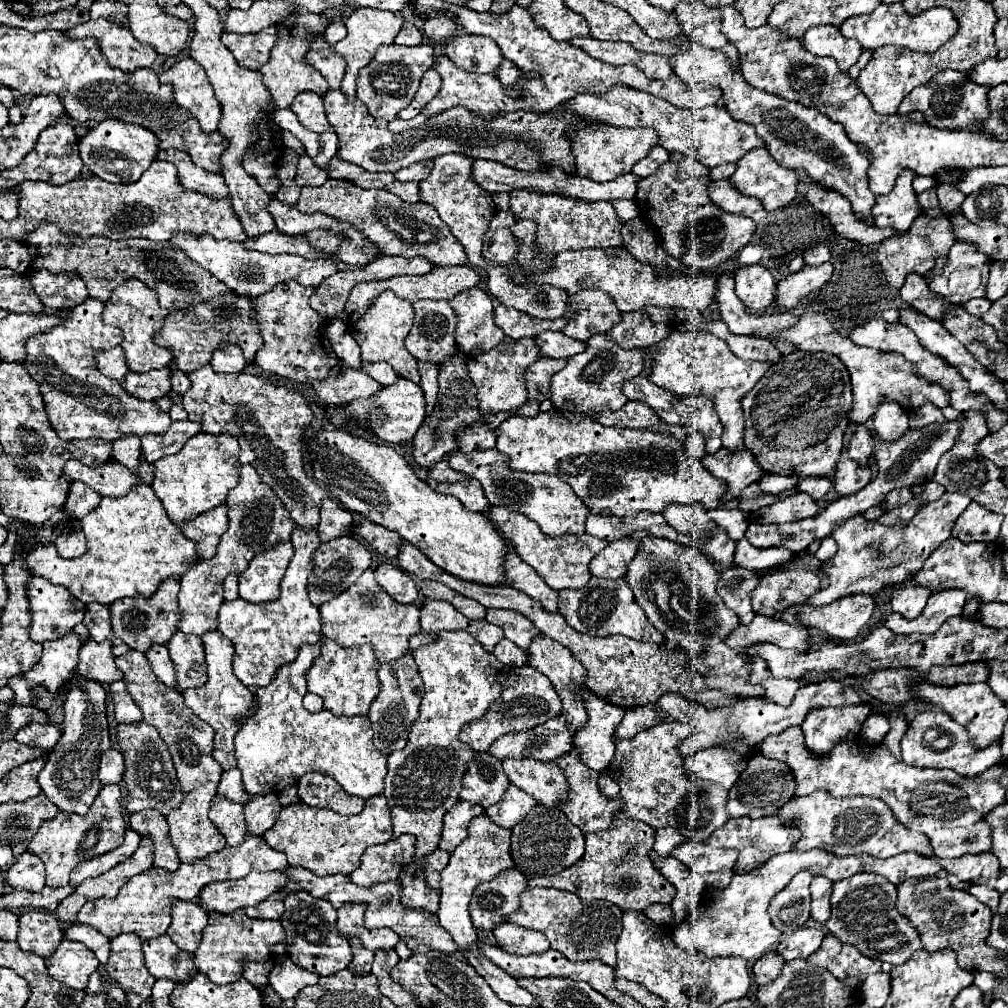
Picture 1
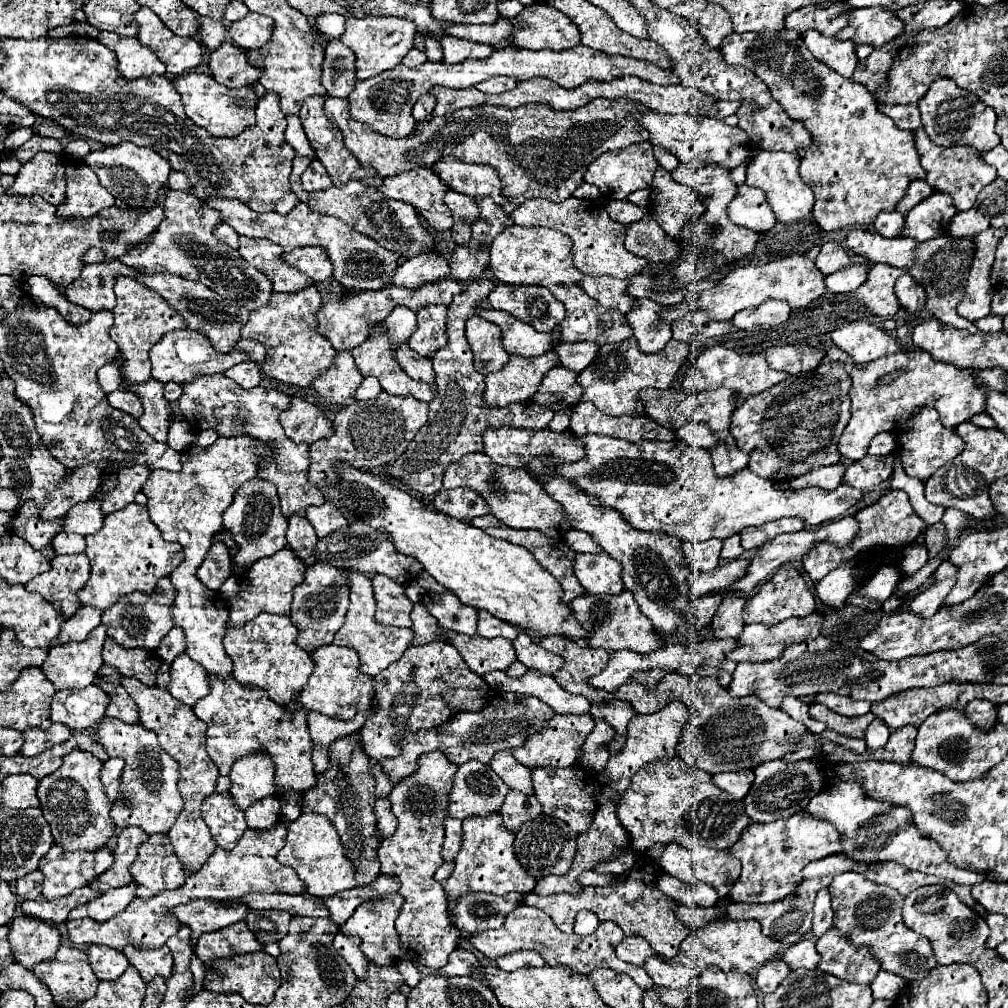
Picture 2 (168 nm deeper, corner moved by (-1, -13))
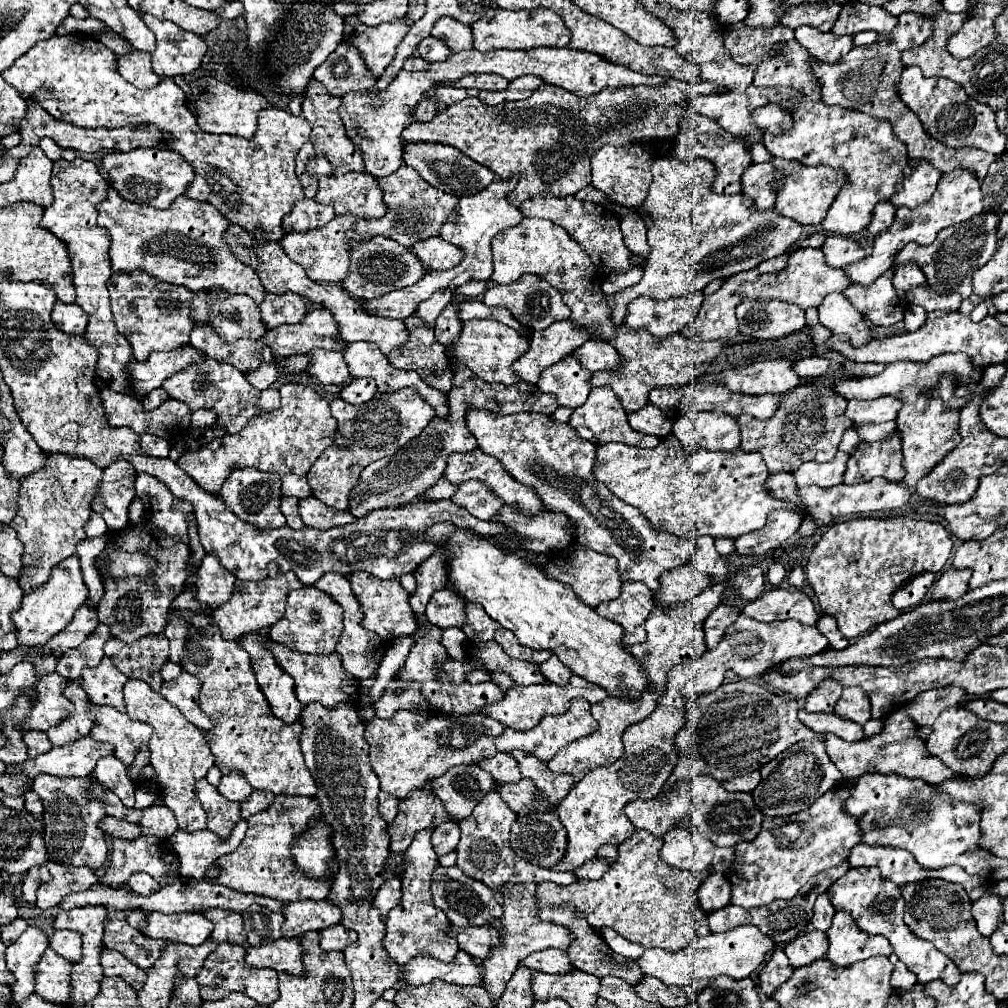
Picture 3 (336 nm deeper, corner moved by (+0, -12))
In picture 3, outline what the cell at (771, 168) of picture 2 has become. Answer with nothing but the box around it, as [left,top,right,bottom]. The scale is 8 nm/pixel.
[770,157,846,225]

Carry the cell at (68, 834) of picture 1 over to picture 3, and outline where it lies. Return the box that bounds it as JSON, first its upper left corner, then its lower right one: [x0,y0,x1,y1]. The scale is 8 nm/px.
[36,861,98,909]

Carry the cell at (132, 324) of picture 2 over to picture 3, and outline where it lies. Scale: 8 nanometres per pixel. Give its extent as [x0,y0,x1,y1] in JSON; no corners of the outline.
[108,273,194,361]

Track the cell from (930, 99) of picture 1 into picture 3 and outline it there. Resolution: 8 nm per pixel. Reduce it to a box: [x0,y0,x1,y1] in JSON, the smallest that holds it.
[898,67,1006,155]

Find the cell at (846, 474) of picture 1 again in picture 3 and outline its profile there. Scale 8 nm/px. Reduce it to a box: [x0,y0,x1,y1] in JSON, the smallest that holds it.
[844,433,906,485]

